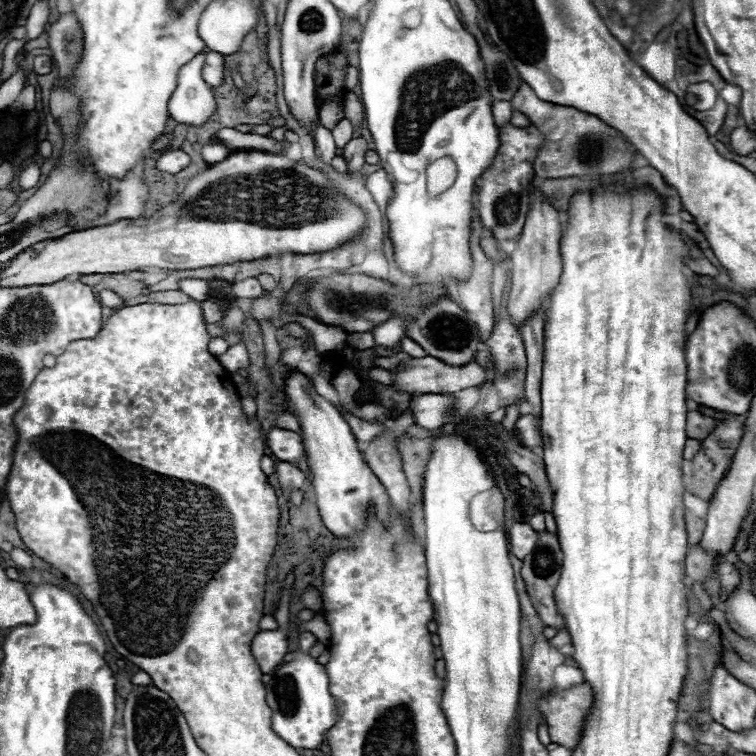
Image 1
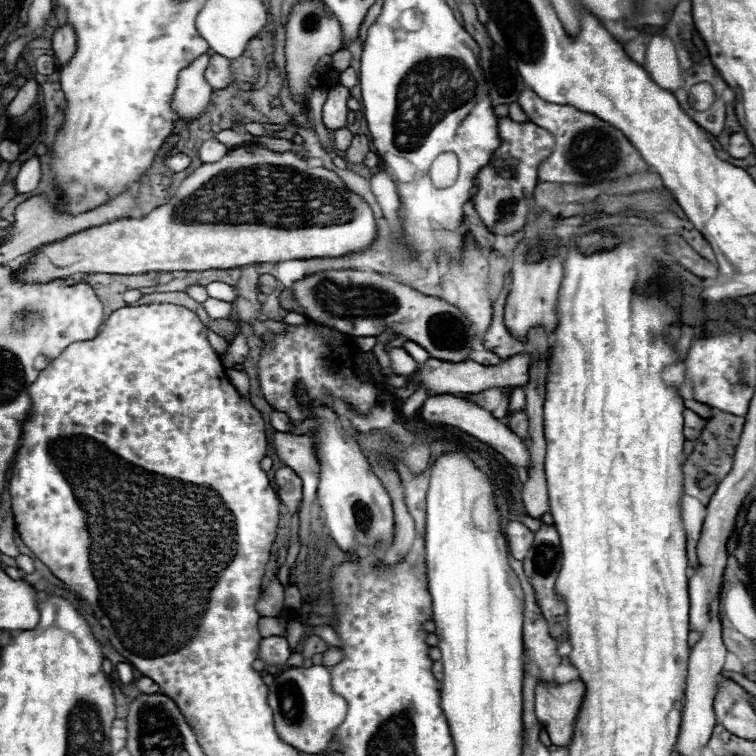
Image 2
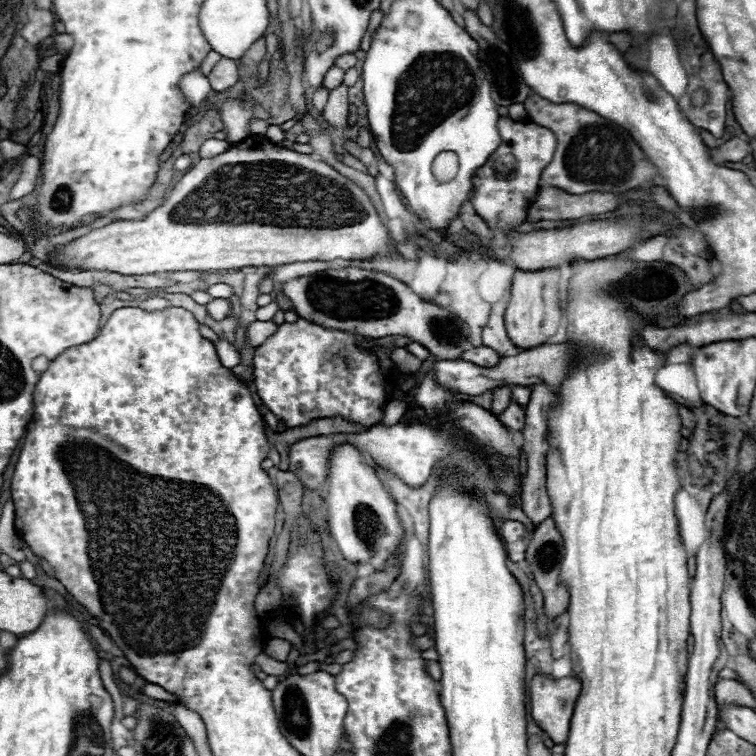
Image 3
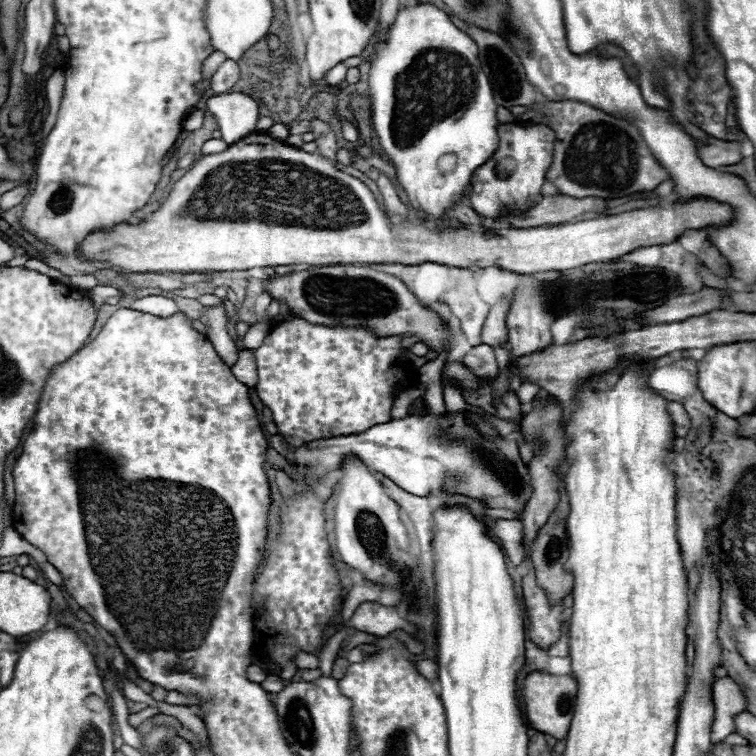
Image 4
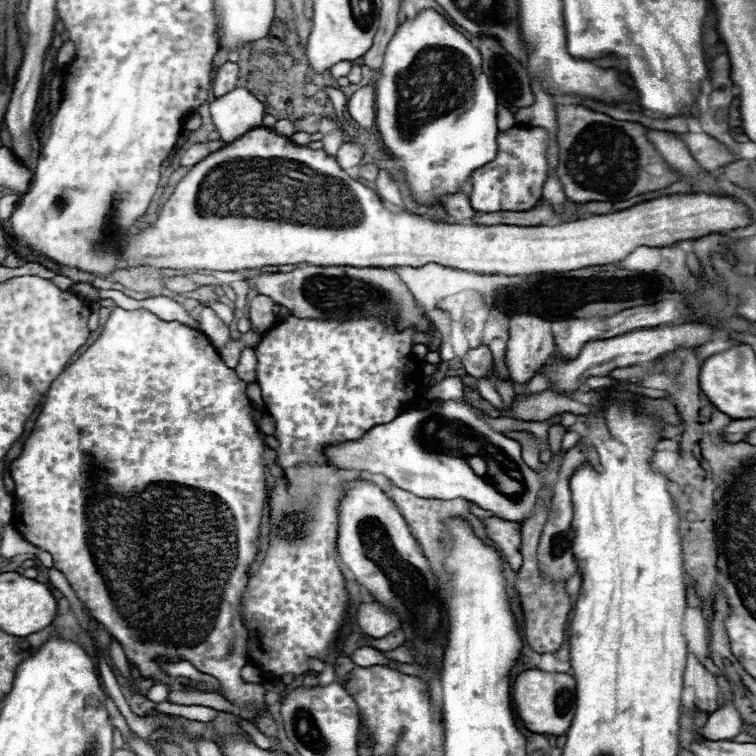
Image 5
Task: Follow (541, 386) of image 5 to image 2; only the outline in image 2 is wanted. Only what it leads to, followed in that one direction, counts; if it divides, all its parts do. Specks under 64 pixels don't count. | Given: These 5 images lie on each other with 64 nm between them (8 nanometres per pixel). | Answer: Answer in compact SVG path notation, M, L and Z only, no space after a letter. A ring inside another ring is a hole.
M516 388L516 390L514 390L514 394L510 396L508 412L510 412L510 414L516 414L518 410L524 410L524 406L526 406L526 394L524 394L524 390L522 390L522 388Z

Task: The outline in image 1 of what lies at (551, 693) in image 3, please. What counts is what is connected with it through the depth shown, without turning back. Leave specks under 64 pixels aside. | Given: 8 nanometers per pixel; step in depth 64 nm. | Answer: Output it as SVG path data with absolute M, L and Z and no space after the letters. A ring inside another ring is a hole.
M588 684L554 692L540 700L540 710L550 726L552 742L574 750L580 742L582 728L592 706L592 690Z

